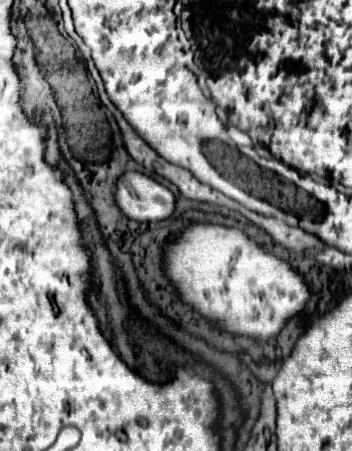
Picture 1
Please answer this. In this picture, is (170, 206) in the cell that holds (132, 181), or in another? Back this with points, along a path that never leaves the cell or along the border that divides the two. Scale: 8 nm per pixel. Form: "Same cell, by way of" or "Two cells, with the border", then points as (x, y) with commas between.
Same cell, by way of (162, 211)

